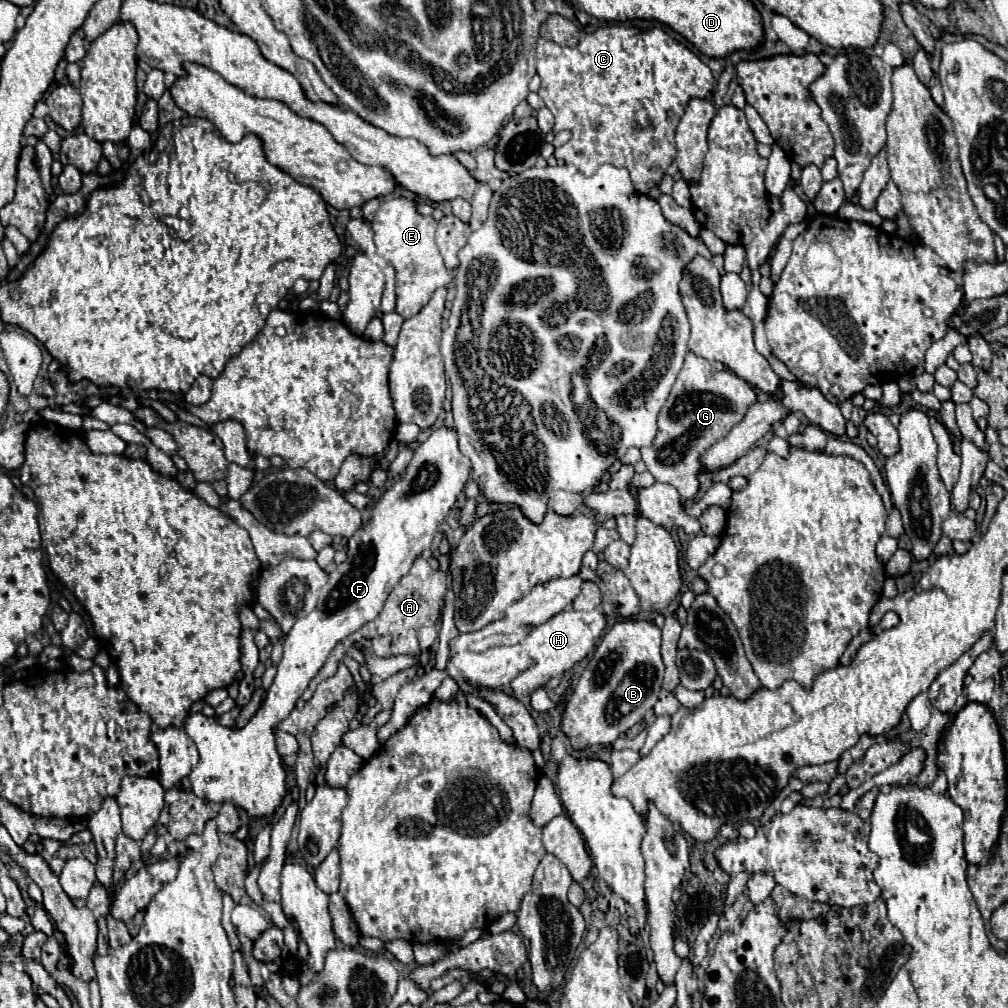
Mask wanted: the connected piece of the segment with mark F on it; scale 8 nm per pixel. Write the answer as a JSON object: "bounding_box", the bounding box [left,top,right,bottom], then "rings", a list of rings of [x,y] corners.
{"bounding_box":[185,426,471,818],"rings":[[[445,426],[433,430],[431,436],[415,450],[415,456],[411,458],[405,474],[397,482],[393,482],[393,486],[389,490],[385,490],[383,496],[377,500],[369,522],[365,526],[361,526],[349,538],[347,560],[341,562],[337,566],[337,570],[333,570],[329,574],[327,584],[321,588],[315,610],[311,614],[307,614],[305,618],[297,620],[295,626],[291,628],[291,632],[287,634],[287,638],[283,642],[283,660],[277,666],[273,686],[271,686],[265,702],[257,710],[257,714],[247,722],[247,726],[241,730],[225,728],[215,718],[207,718],[201,712],[191,714],[185,720],[185,732],[199,750],[199,764],[189,774],[191,790],[195,796],[211,800],[211,802],[233,802],[233,804],[241,806],[251,818],[261,818],[261,816],[277,810],[277,806],[285,798],[285,768],[283,768],[281,756],[277,754],[277,748],[275,748],[275,736],[273,736],[275,724],[279,724],[285,716],[289,716],[289,712],[295,708],[295,702],[299,700],[299,696],[305,692],[309,682],[317,676],[317,672],[327,662],[331,650],[343,638],[357,632],[363,624],[367,624],[379,616],[393,586],[401,580],[401,576],[405,576],[409,572],[415,558],[421,556],[431,546],[431,540],[439,528],[439,524],[445,520],[451,506],[457,502],[457,496],[463,492],[465,482],[469,480],[469,470],[471,470],[471,462],[467,456],[461,454],[461,450],[457,446],[455,430],[445,428]]]}

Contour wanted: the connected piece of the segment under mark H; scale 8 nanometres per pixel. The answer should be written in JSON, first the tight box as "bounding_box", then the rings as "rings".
{"bounding_box":[511,609,605,696],"rings":[[[595,609],[592,611],[565,610],[553,616],[553,620],[547,620],[545,624],[533,628],[533,632],[521,642],[521,646],[537,664],[511,682],[515,696],[531,694],[533,690],[545,686],[553,676],[559,676],[561,672],[569,672],[577,662],[587,658],[587,654],[597,646],[605,627],[604,614]]]}

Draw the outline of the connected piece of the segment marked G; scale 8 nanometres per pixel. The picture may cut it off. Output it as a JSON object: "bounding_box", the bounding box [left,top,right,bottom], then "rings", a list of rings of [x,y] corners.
{"bounding_box":[641,350,757,502],"rings":[[[689,350],[683,368],[671,388],[671,394],[659,412],[657,436],[651,444],[653,448],[641,448],[641,458],[647,470],[657,482],[667,482],[675,486],[681,494],[681,500],[689,502],[699,488],[699,456],[717,440],[727,436],[727,432],[743,420],[747,406],[753,402],[757,402],[755,390],[743,378],[729,370],[717,372],[709,360]]]}

